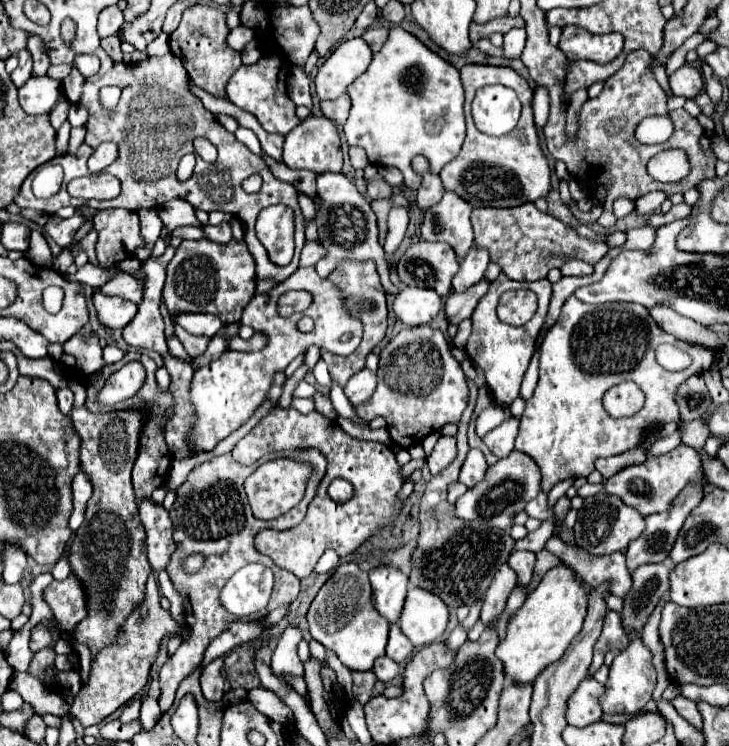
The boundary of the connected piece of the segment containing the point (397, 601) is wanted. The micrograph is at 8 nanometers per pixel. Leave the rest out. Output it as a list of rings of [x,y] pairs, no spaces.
[[[379,566],[369,574],[375,610],[389,622],[397,622],[407,594],[407,576],[393,566]]]

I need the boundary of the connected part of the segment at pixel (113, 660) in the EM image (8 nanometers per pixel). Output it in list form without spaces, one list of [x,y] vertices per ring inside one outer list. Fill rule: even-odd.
[[[155,574],[147,580],[145,602],[123,622],[123,628],[125,628],[125,634],[119,638],[119,642],[115,646],[103,648],[97,654],[95,662],[91,664],[93,668],[89,672],[89,682],[75,696],[73,706],[69,710],[69,714],[75,716],[85,728],[103,722],[109,714],[113,714],[117,708],[127,704],[135,694],[139,694],[147,684],[149,670],[155,662],[161,638],[175,632],[183,634],[183,628],[179,628],[179,624],[169,616],[169,612],[159,606],[159,590],[157,590]],[[137,614],[145,614],[145,622],[139,624]],[[123,640],[127,640],[127,644],[123,644]]]

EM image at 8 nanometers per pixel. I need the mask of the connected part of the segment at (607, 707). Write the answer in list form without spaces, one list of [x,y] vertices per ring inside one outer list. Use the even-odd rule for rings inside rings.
[[[635,638],[627,644],[625,650],[619,652],[619,656],[613,660],[609,668],[609,680],[605,684],[605,696],[601,698],[601,706],[605,714],[635,714],[645,708],[645,704],[653,698],[657,674],[651,662],[649,648],[641,642],[641,638]]]

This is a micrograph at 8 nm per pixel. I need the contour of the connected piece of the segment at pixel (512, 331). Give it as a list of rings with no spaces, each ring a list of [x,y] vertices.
[[[499,274],[499,278],[489,286],[489,292],[479,300],[475,312],[471,316],[472,320],[472,332],[468,339],[467,346],[465,346],[465,352],[467,356],[473,360],[475,366],[479,366],[485,374],[485,380],[487,380],[487,386],[491,388],[495,400],[503,406],[509,406],[517,396],[519,396],[519,386],[521,386],[521,378],[529,366],[529,360],[531,360],[531,354],[535,350],[535,338],[539,336],[539,330],[543,326],[543,320],[547,316],[547,308],[549,308],[549,298],[552,295],[552,283],[545,278],[545,280],[537,280],[534,282],[525,282],[525,288],[531,288],[531,291],[535,292],[538,298],[538,308],[533,318],[515,328],[515,326],[509,326],[501,322],[495,314],[495,308],[497,308],[499,299],[503,292],[507,290],[517,290],[519,288],[519,282],[513,282],[509,280],[505,274]]]

